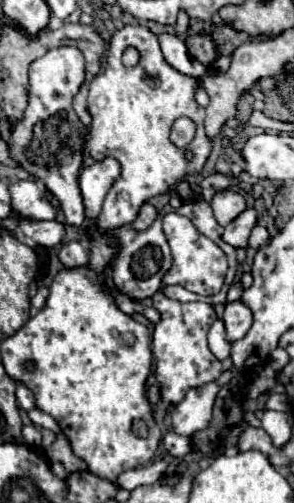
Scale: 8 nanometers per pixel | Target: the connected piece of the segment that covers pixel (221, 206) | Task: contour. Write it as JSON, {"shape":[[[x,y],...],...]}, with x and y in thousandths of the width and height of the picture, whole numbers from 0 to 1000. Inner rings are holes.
{"shape":[[[738,380],[724,400],[718,400],[718,412],[724,412],[724,423],[745,439],[745,447],[779,447],[779,439],[793,439],[813,423],[827,423],[840,416],[840,404],[833,404],[833,392],[820,384],[799,384],[799,380]]]}

